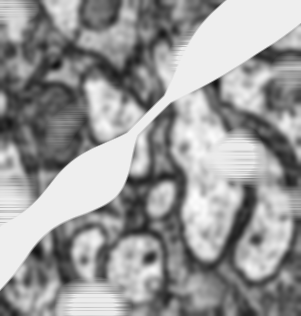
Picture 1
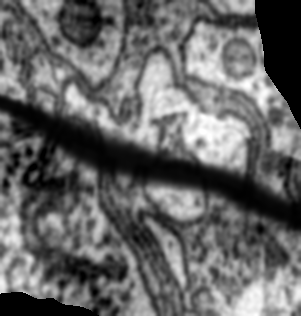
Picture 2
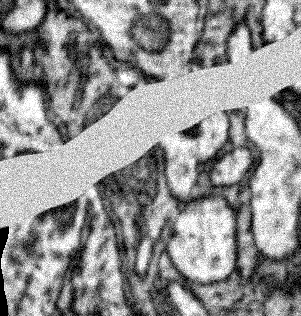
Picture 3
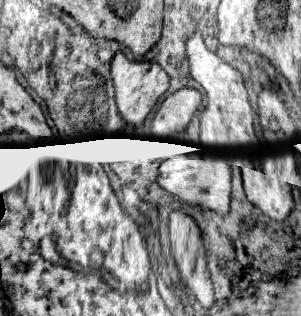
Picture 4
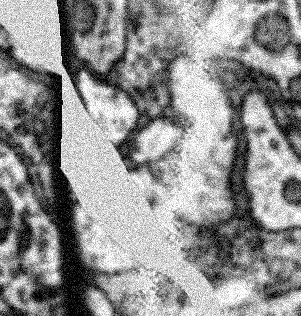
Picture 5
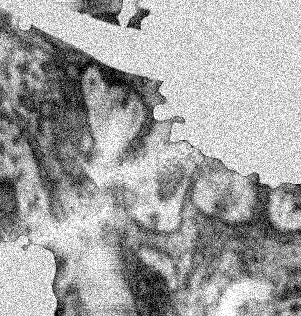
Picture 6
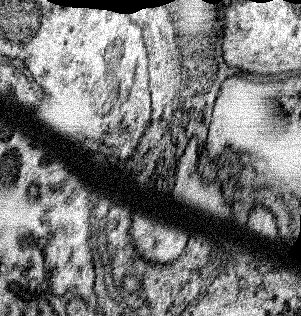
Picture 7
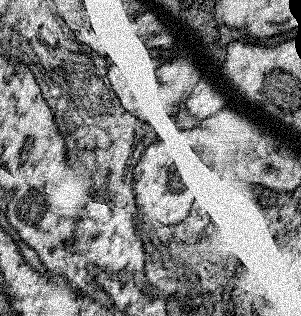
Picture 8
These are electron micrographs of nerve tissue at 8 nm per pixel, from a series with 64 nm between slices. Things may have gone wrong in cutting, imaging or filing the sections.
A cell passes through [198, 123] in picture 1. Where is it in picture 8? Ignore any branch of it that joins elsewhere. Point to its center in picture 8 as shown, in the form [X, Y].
[273, 158]

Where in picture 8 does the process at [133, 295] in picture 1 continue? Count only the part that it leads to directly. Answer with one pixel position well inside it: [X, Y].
[171, 175]

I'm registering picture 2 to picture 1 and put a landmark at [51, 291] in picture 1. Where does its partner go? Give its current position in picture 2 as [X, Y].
[85, 217]

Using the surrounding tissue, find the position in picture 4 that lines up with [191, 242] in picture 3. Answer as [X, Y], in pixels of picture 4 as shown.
[183, 178]

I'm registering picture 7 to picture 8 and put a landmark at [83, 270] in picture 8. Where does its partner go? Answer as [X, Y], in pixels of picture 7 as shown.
[41, 273]

